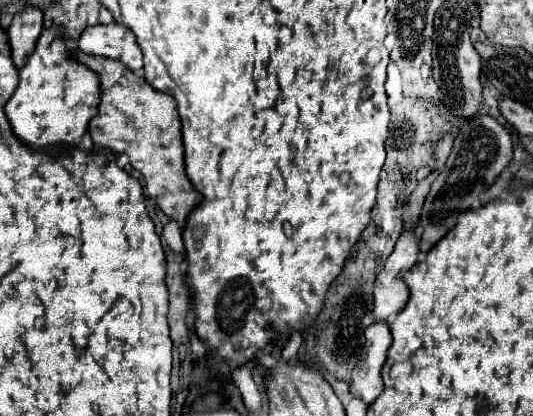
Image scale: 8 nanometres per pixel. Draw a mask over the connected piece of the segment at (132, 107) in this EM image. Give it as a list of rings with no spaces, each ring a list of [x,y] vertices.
[[[75,51],[75,61],[83,63],[99,75],[99,113],[89,123],[89,135],[95,143],[95,149],[111,151],[113,155],[129,155],[129,163],[145,179],[149,197],[157,201],[157,205],[167,217],[175,219],[183,227],[191,209],[201,201],[201,195],[193,189],[185,173],[181,119],[173,99],[165,93],[151,89],[147,81],[143,81],[143,77],[137,77],[135,73],[125,69],[121,61],[89,57],[81,51]]]

